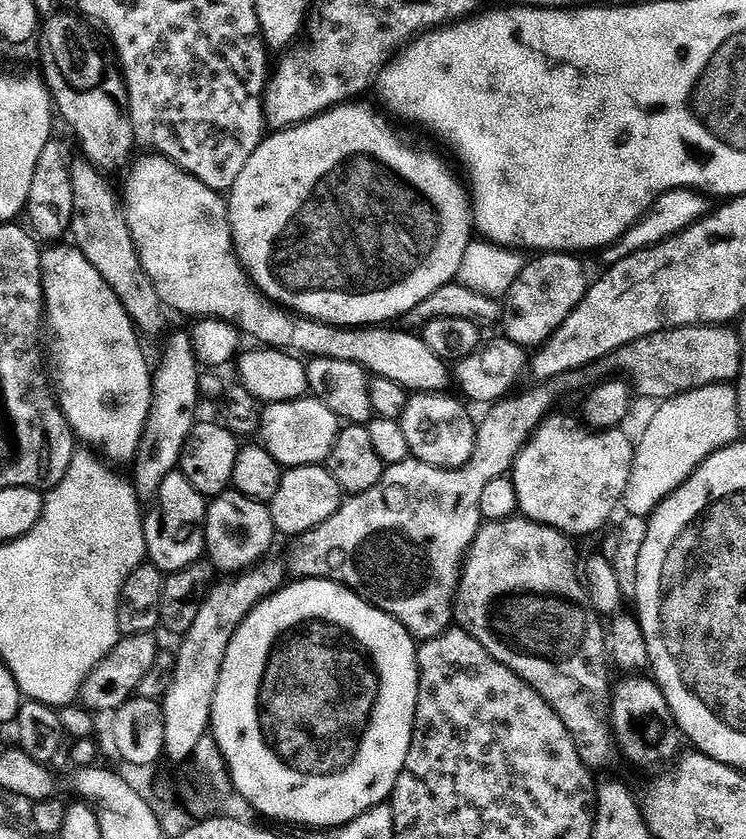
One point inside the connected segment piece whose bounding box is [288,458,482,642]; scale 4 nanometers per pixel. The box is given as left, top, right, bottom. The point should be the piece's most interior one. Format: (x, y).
(400, 547)

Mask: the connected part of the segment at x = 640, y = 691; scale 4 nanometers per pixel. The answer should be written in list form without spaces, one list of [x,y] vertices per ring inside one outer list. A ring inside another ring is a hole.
[[[628,674],[624,676],[625,680],[620,680],[617,684],[615,681],[610,692],[610,723],[619,753],[621,750],[632,764],[652,768],[663,760],[671,761],[681,751],[682,733],[676,716],[668,705],[665,689],[660,689],[661,685],[655,679],[647,680],[646,676]]]

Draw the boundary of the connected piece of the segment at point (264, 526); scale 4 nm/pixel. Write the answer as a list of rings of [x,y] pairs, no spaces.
[[[229,490],[221,492],[207,505],[204,517],[204,546],[207,559],[212,559],[212,564],[220,572],[232,572],[230,574],[241,574],[247,572],[253,566],[259,565],[264,560],[263,556],[272,548],[272,539],[277,539],[278,533],[272,513],[267,503],[251,500],[242,495],[241,492]]]

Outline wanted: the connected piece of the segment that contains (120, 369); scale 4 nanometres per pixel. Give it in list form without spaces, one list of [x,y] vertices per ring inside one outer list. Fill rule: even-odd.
[[[64,246],[53,247],[56,249],[49,256],[47,253],[42,260],[46,320],[50,325],[50,332],[56,335],[56,358],[61,370],[62,392],[59,391],[58,394],[60,409],[63,410],[73,433],[83,443],[84,440],[88,443],[85,445],[99,450],[109,461],[135,461],[136,451],[152,409],[154,379],[150,368],[148,372],[148,360],[140,349],[139,338],[136,337],[137,325],[129,318],[114,290],[106,286],[102,274],[98,274],[98,270],[94,270],[94,266],[90,266],[87,258],[80,253],[79,247],[60,247]]]

